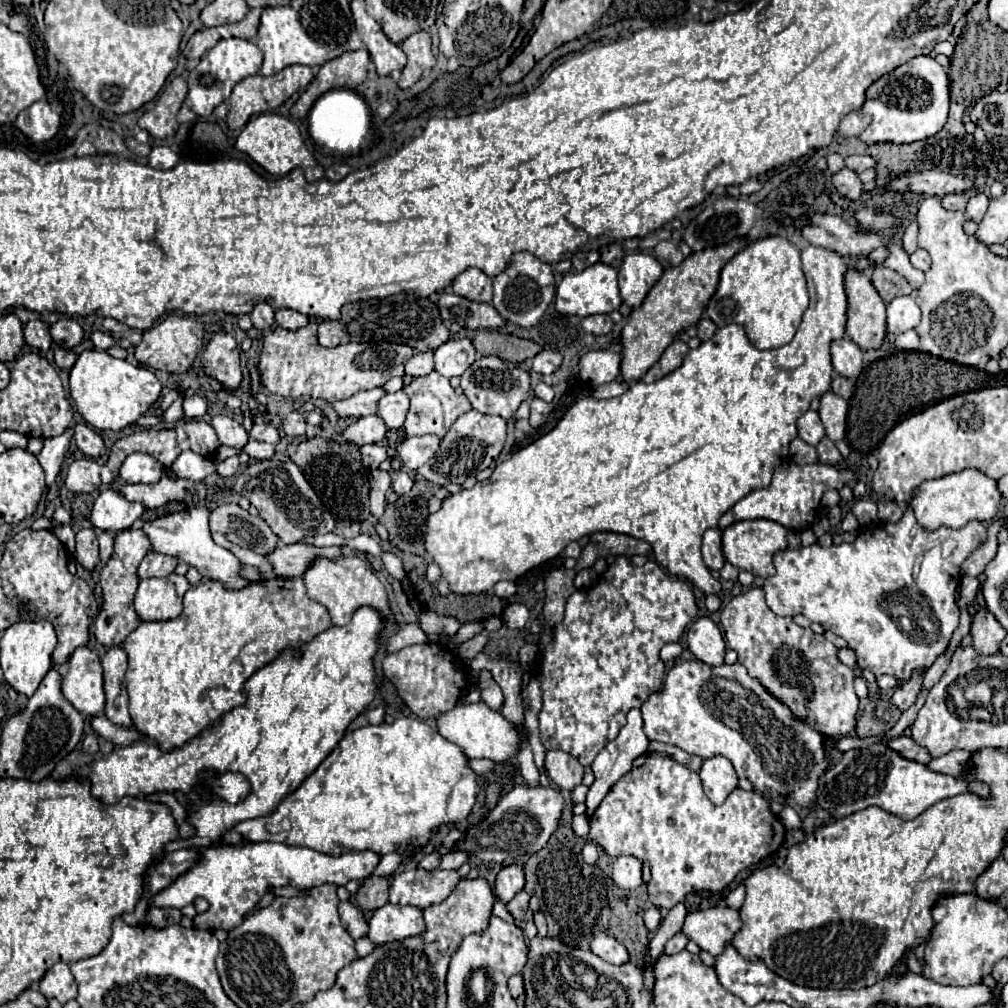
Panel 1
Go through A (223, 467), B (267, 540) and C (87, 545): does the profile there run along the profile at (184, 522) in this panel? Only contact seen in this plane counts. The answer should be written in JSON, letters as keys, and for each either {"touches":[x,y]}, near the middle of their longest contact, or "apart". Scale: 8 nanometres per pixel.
{"A":"apart","B":{"touches":[208,522]},"C":"apart"}

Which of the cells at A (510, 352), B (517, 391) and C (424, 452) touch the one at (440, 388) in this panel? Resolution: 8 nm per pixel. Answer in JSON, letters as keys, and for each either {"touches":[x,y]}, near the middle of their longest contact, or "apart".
{"A":"apart","B":{"touches":[467,398]},"C":{"touches":[424,435]}}

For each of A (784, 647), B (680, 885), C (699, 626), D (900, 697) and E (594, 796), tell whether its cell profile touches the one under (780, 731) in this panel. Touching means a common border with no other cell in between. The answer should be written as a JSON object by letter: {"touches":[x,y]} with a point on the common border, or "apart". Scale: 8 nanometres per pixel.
{"A":{"touches":[781,702]},"B":{"touches":[760,792]},"C":{"touches":[707,663]},"D":"apart","E":{"touches":[642,725]}}

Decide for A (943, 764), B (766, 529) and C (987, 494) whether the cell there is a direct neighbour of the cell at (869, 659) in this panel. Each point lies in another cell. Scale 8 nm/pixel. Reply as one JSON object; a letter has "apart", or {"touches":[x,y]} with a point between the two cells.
{"A":"apart","B":{"touches":[773,562]},"C":{"touches":[942,525]}}

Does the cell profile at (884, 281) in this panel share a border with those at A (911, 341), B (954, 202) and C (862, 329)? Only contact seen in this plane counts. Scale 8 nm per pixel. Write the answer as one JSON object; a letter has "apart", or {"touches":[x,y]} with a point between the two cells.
{"A":"apart","B":"apart","C":{"touches":[876,291]}}

